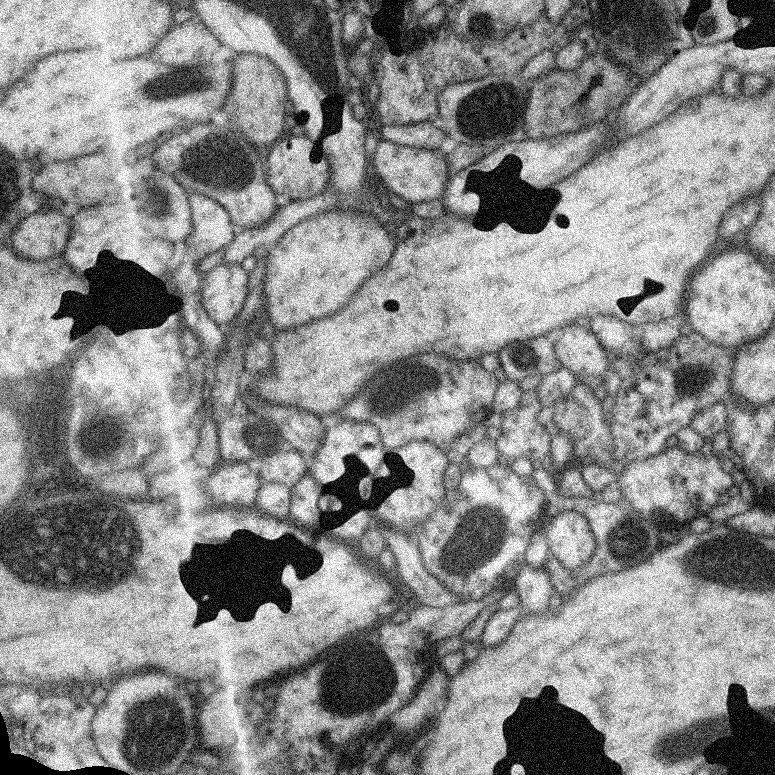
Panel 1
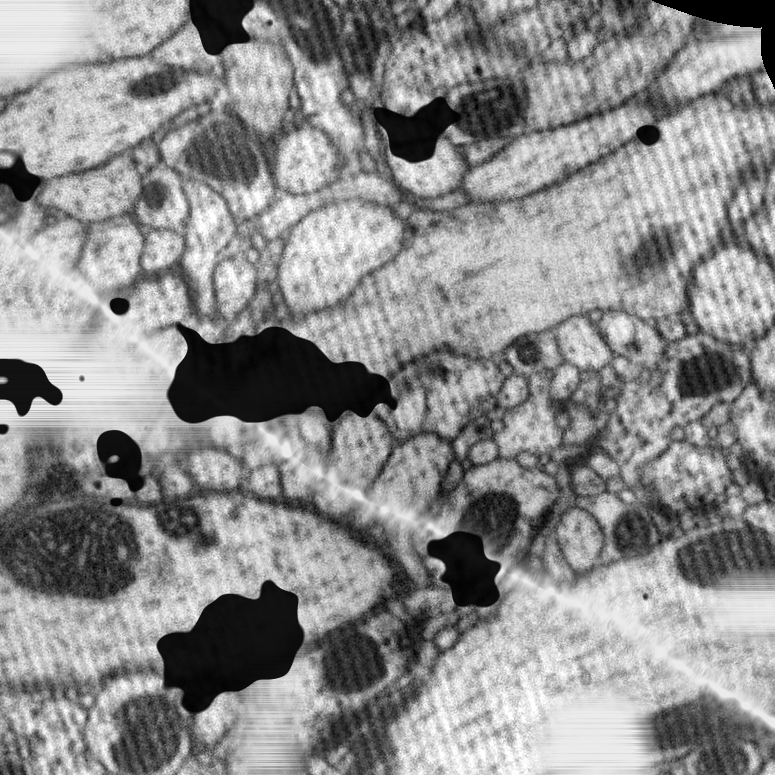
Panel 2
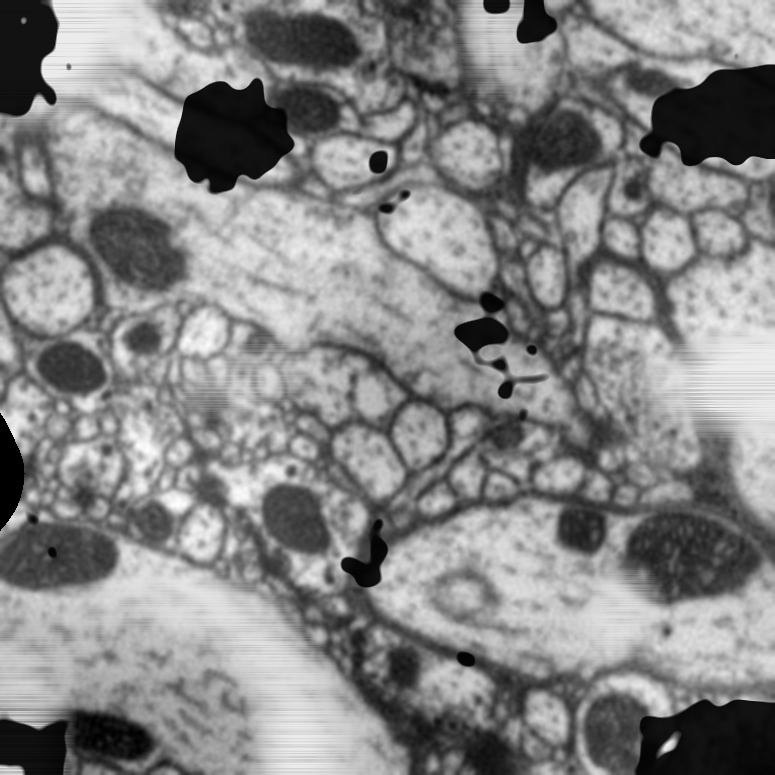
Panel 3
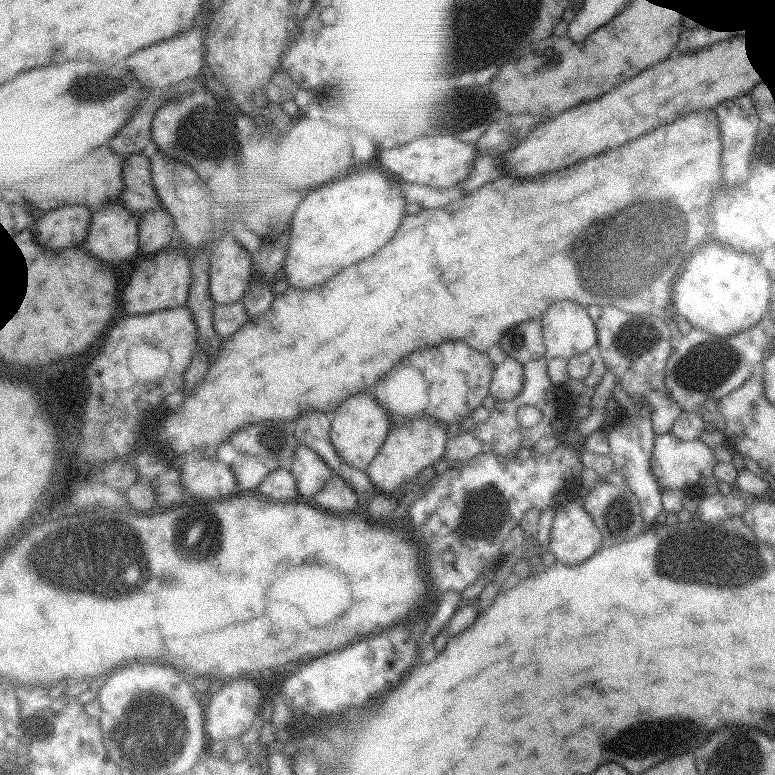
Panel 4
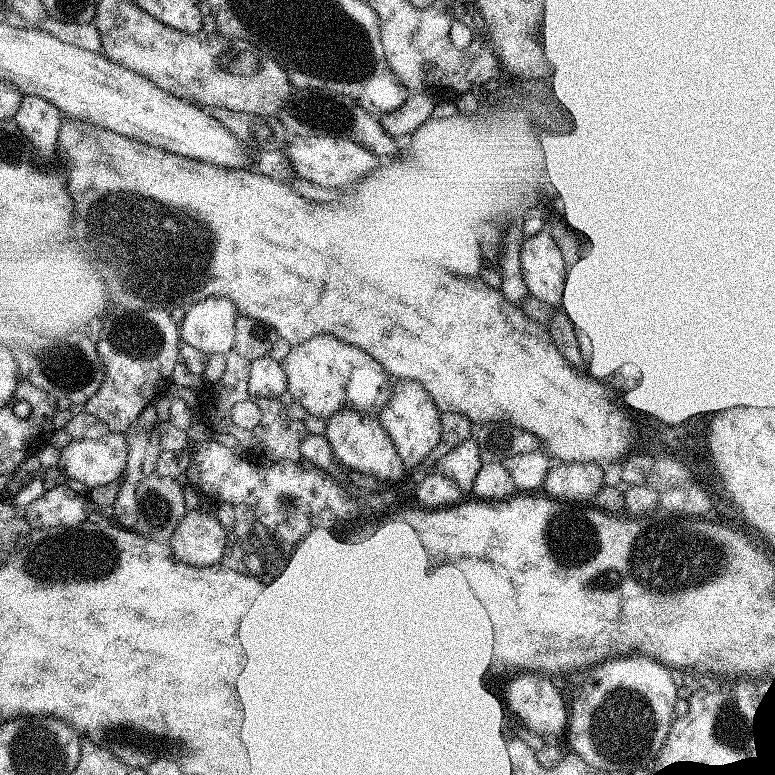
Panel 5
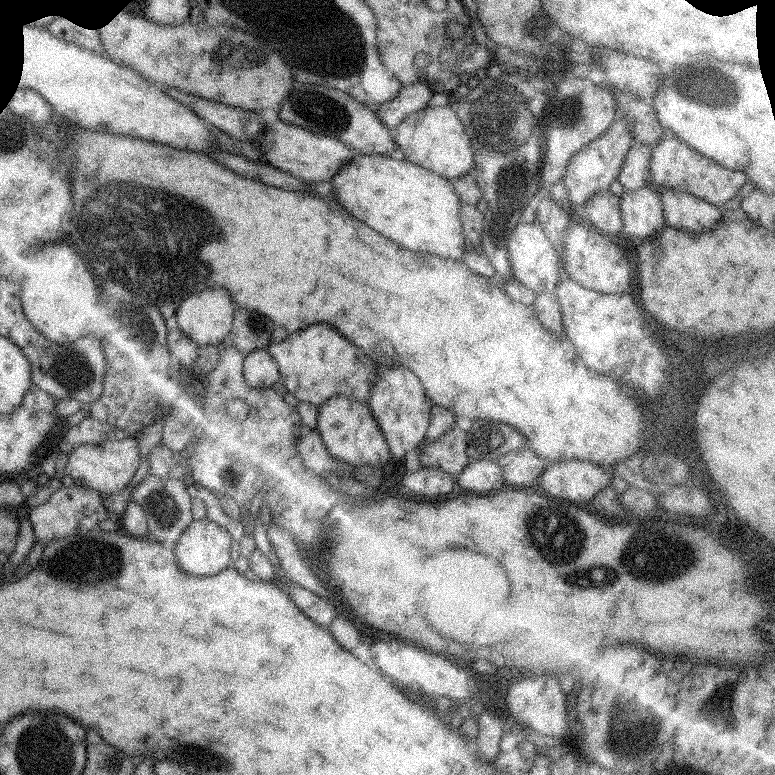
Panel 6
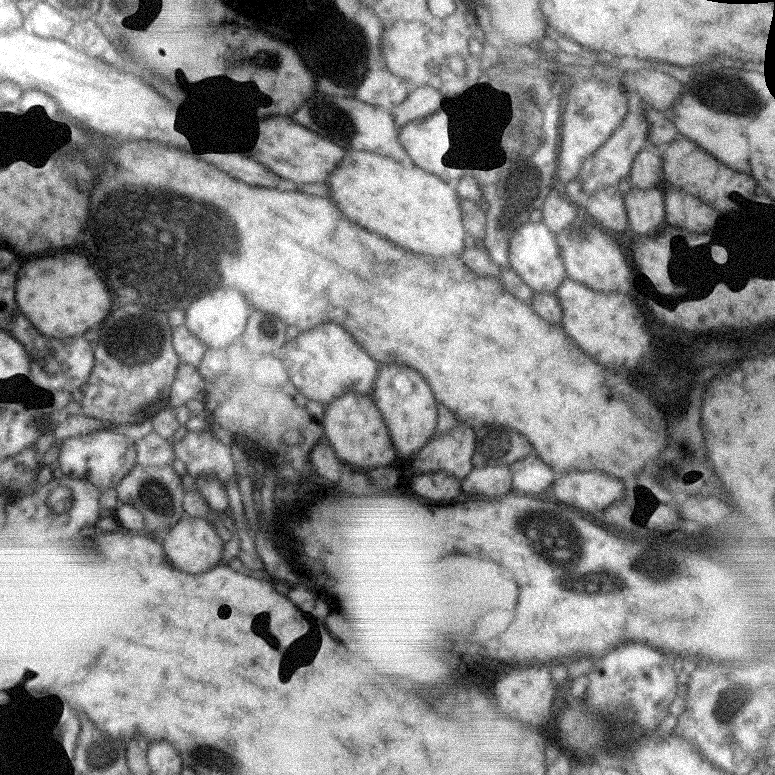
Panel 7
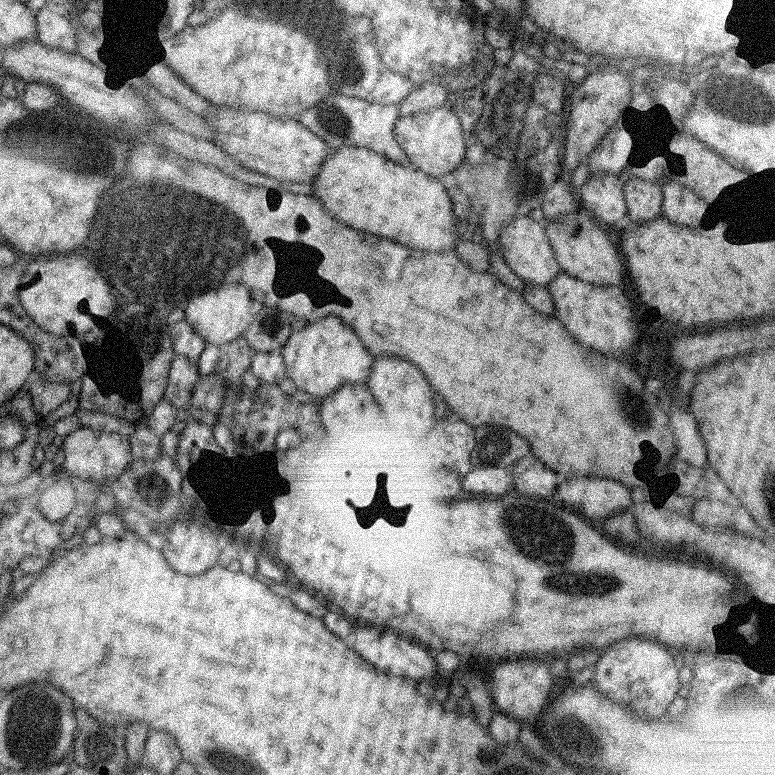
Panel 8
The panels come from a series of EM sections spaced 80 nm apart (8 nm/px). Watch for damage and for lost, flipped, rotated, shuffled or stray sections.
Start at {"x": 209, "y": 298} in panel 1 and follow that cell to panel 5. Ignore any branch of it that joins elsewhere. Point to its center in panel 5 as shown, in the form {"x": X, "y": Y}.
{"x": 542, "y": 267}

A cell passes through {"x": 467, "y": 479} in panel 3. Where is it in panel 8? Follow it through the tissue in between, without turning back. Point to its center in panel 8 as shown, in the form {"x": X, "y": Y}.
{"x": 449, "y": 445}

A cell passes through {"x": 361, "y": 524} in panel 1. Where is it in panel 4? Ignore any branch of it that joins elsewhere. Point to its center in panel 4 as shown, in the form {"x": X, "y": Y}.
{"x": 337, "y": 497}

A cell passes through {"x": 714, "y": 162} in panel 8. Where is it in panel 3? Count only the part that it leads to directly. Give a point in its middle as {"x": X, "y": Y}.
{"x": 674, "y": 182}

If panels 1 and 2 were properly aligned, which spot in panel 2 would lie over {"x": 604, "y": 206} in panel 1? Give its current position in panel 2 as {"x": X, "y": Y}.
{"x": 611, "y": 203}

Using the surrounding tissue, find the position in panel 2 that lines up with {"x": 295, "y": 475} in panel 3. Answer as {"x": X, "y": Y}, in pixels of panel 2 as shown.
{"x": 488, "y": 481}

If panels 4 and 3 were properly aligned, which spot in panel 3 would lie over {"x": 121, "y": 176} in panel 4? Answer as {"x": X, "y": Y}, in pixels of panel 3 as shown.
{"x": 653, "y": 176}

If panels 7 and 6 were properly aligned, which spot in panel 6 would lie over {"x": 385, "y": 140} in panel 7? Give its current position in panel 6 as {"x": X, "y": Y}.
{"x": 377, "y": 134}

